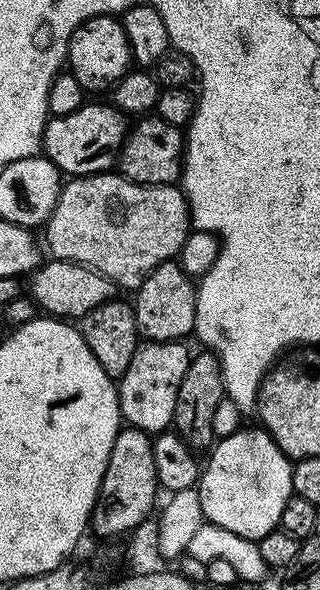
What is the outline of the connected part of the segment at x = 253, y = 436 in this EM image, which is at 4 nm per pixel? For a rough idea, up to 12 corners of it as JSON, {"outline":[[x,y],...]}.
{"outline":[[263,427],[210,450],[204,518],[251,543],[278,528],[292,460]]}

